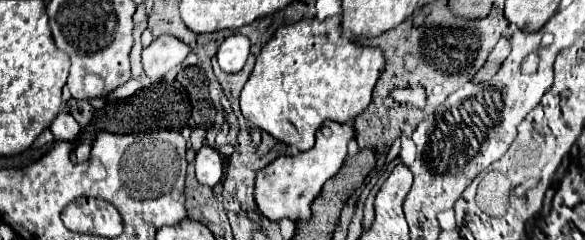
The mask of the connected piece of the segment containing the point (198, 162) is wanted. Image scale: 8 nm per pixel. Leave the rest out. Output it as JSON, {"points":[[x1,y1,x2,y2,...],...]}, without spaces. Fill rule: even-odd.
{"points":[[204,145,194,159,194,167,196,167,196,179,202,185,214,187,220,179,222,179,222,157,216,149]]}

